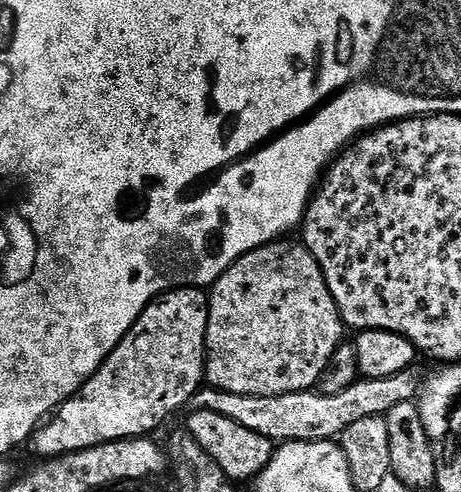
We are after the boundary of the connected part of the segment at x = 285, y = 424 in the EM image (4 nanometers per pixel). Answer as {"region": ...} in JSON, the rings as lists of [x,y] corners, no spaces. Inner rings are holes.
{"region":[[[406,369],[388,379],[361,379],[348,386],[335,396],[324,396],[317,390],[289,392],[279,396],[245,396],[222,392],[219,388],[203,386],[195,392],[189,407],[196,412],[224,414],[224,418],[232,418],[240,422],[240,426],[248,426],[248,430],[256,430],[264,438],[273,440],[275,445],[292,442],[308,442],[316,440],[333,441],[341,437],[343,432],[352,426],[352,422],[360,422],[361,418],[385,416],[400,404],[413,403],[418,396],[416,376],[413,369]]]}

